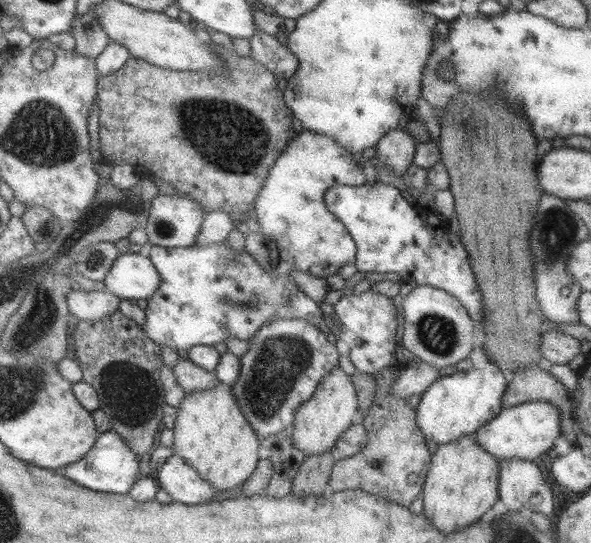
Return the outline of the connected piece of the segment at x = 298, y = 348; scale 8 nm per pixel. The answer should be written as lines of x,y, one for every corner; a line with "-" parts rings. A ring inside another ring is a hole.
282,318
261,324
261,328
253,334
249,349
238,357
239,374
230,385
231,394
241,409
241,414
258,436
259,440
271,436
281,429
287,428
294,421
294,414
301,404
309,400
317,385
338,367
343,348
339,344
327,342
326,334
315,328
313,324
305,324
306,320

